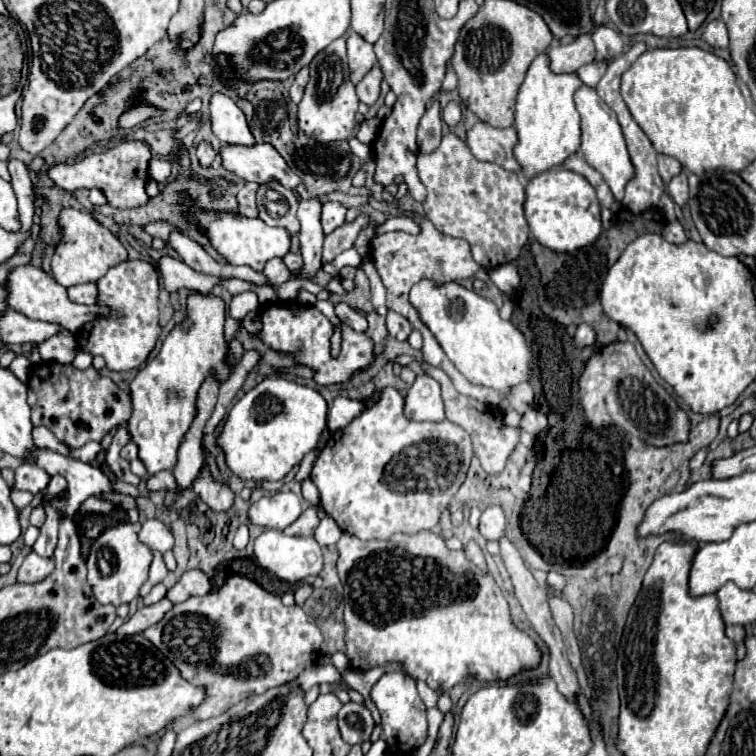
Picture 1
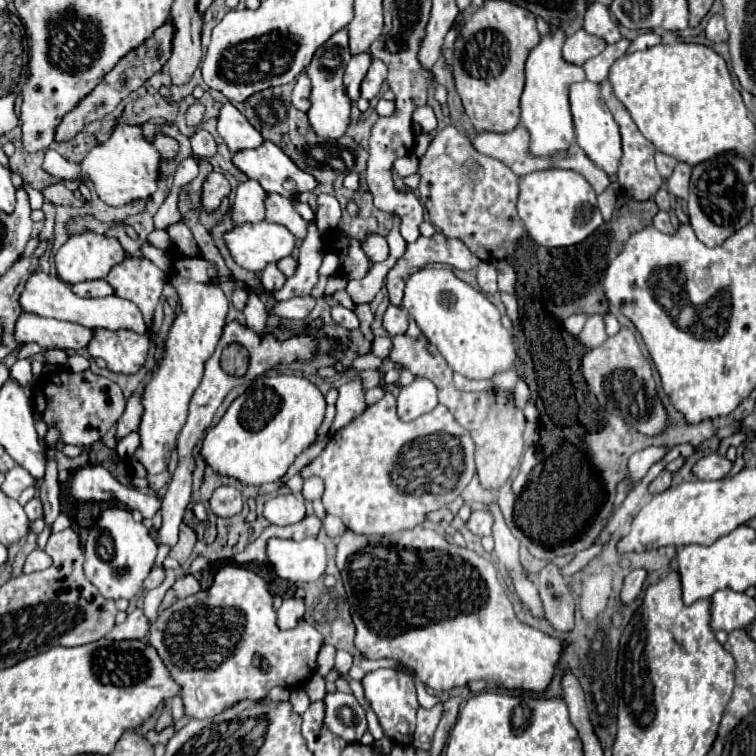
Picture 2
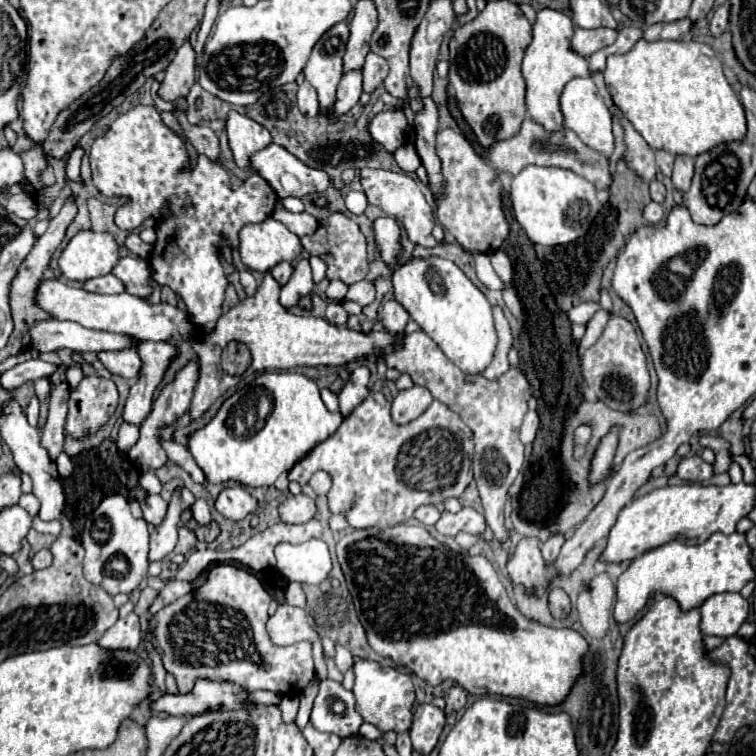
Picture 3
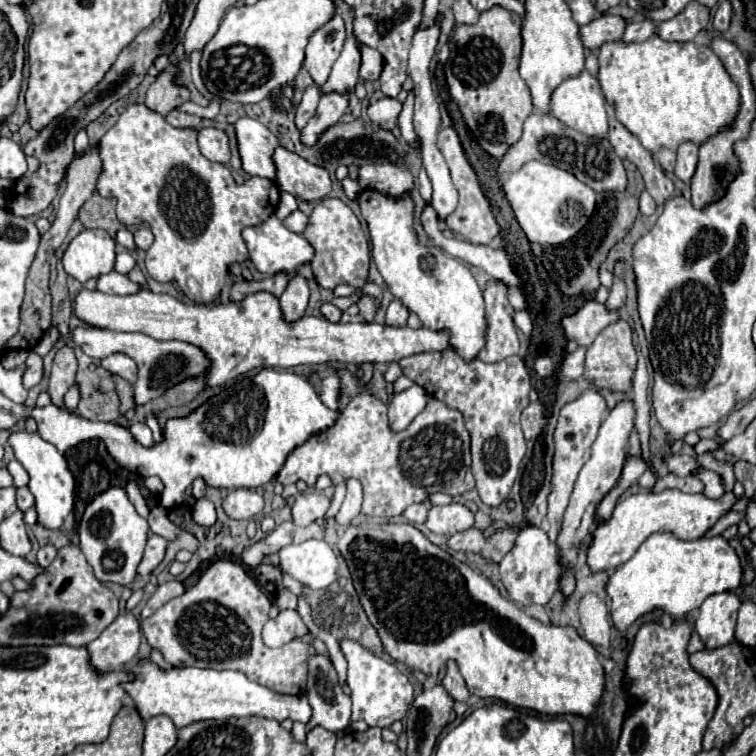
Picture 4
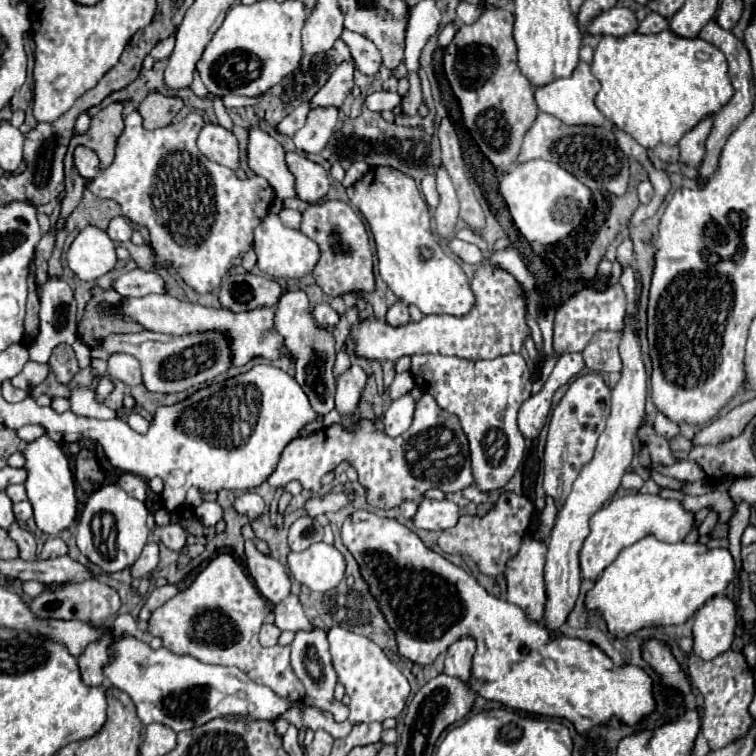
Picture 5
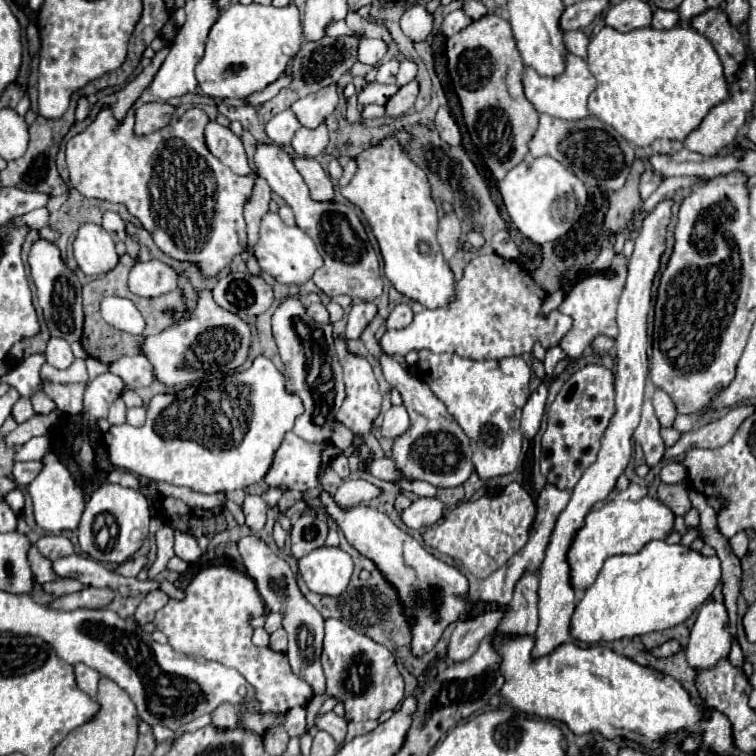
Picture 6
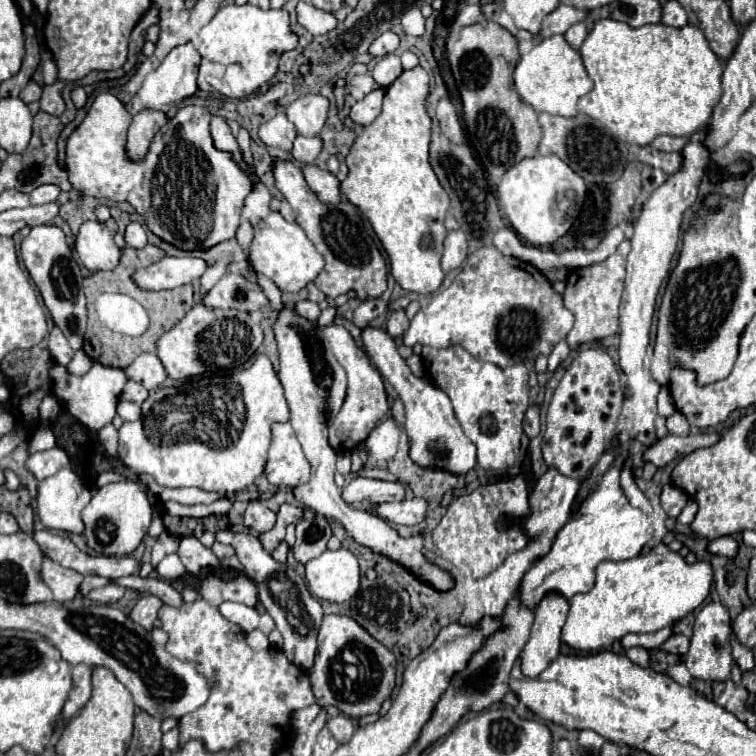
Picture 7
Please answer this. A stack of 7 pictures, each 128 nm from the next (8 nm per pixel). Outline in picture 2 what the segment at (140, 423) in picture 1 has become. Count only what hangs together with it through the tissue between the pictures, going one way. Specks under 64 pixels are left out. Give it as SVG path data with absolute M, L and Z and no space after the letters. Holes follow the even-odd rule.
M170 246L168 254L172 258L172 272L168 274L168 282L176 288L180 296L182 312L178 314L178 318L170 328L162 364L152 374L150 384L144 386L144 396L142 396L144 416L138 428L142 444L132 454L132 460L140 462L148 474L160 474L162 470L168 468L170 450L188 416L188 402L202 380L204 362L212 356L222 336L228 312L228 300L222 288L214 282L218 278L214 262L204 260L200 256L186 258L178 252L176 246Z

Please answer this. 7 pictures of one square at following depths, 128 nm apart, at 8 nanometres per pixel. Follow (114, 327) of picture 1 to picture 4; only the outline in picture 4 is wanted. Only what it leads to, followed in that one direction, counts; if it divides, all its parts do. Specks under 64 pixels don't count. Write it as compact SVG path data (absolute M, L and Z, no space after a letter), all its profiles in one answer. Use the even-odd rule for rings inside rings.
M120 252L116 256L116 272L120 272L120 274L128 274L134 268L134 264L136 264L136 260L132 258L130 252ZM112 354L112 356L104 358L102 360L102 368L108 370L110 374L116 374L116 376L128 380L130 384L136 382L136 372L138 372L136 362L126 354Z

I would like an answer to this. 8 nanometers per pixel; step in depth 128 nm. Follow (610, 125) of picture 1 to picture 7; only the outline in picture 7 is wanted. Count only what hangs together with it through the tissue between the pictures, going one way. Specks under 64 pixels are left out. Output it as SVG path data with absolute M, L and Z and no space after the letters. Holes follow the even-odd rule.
M562 34L540 40L530 52L522 54L516 70L514 84L518 94L536 110L556 116L576 116L576 102L580 96L592 90L592 80L588 78L578 50L574 50Z

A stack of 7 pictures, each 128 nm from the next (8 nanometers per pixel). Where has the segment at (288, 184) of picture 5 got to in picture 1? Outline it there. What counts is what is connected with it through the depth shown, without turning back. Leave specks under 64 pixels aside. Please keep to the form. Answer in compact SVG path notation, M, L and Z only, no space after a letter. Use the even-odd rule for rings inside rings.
M214 94L210 100L212 132L226 144L254 146L256 140L246 124L244 112L226 94Z

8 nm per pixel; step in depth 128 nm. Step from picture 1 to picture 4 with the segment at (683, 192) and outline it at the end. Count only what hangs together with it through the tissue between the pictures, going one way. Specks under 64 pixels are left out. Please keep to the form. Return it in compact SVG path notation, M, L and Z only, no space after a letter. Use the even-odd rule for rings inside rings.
M694 142L680 144L678 162L676 162L674 174L682 182L690 182L690 178L694 176L694 170L696 170L696 162L698 162L698 144L694 144Z

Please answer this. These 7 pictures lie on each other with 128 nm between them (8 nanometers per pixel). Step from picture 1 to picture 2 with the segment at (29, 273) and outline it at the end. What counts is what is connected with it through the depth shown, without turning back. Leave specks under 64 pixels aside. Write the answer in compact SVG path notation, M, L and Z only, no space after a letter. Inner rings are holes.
M34 272L32 278L26 284L24 294L20 296L20 304L24 312L46 316L46 318L56 318L56 320L70 320L74 324L86 326L86 328L106 328L106 330L132 330L136 334L146 334L150 328L144 322L144 316L140 308L124 298L118 296L106 296L106 298L82 298L76 296L70 288L70 284L62 282L56 276L44 274L44 272Z

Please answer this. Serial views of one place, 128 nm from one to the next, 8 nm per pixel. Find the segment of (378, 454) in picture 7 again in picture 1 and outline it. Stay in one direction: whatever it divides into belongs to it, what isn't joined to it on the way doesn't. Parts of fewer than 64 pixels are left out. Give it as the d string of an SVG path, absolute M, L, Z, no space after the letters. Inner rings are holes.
M418 374L414 384L408 388L404 414L410 420L430 420L440 422L444 420L444 404L440 396L440 384L428 376Z

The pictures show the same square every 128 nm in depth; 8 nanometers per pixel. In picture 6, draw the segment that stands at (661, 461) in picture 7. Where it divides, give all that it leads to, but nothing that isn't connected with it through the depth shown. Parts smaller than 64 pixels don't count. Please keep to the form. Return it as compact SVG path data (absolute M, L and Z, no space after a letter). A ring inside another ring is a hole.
M736 406L724 418L710 422L694 432L682 434L682 438L674 446L666 448L664 458L676 458L676 456L680 456L680 452L684 454L692 448L720 448L720 446L724 446L734 436L734 432L744 422L744 418L748 418L752 412L754 412L754 406Z

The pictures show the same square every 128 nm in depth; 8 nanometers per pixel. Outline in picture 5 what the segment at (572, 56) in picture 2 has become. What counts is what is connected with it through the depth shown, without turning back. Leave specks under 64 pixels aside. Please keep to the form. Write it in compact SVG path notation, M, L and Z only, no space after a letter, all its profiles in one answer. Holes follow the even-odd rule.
M614 6L608 12L602 12L588 24L590 34L610 34L610 36L626 36L636 32L638 18L634 10L626 6Z

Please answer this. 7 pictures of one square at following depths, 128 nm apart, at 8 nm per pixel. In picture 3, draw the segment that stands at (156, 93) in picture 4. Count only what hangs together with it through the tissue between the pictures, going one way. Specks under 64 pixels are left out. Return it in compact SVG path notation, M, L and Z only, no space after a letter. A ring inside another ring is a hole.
M186 42L166 68L166 78L160 84L158 96L166 102L172 102L176 98L188 96L190 88L196 82L196 54L192 46Z

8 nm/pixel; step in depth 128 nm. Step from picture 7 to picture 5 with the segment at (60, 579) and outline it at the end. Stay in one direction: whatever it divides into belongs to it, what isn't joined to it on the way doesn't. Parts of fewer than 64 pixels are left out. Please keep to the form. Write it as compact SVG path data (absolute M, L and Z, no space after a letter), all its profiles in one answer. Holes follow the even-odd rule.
M12 524L8 534L12 536L12 540L16 540L22 560L28 560L28 562L36 560L36 538L28 530L22 530L18 528L18 524Z

